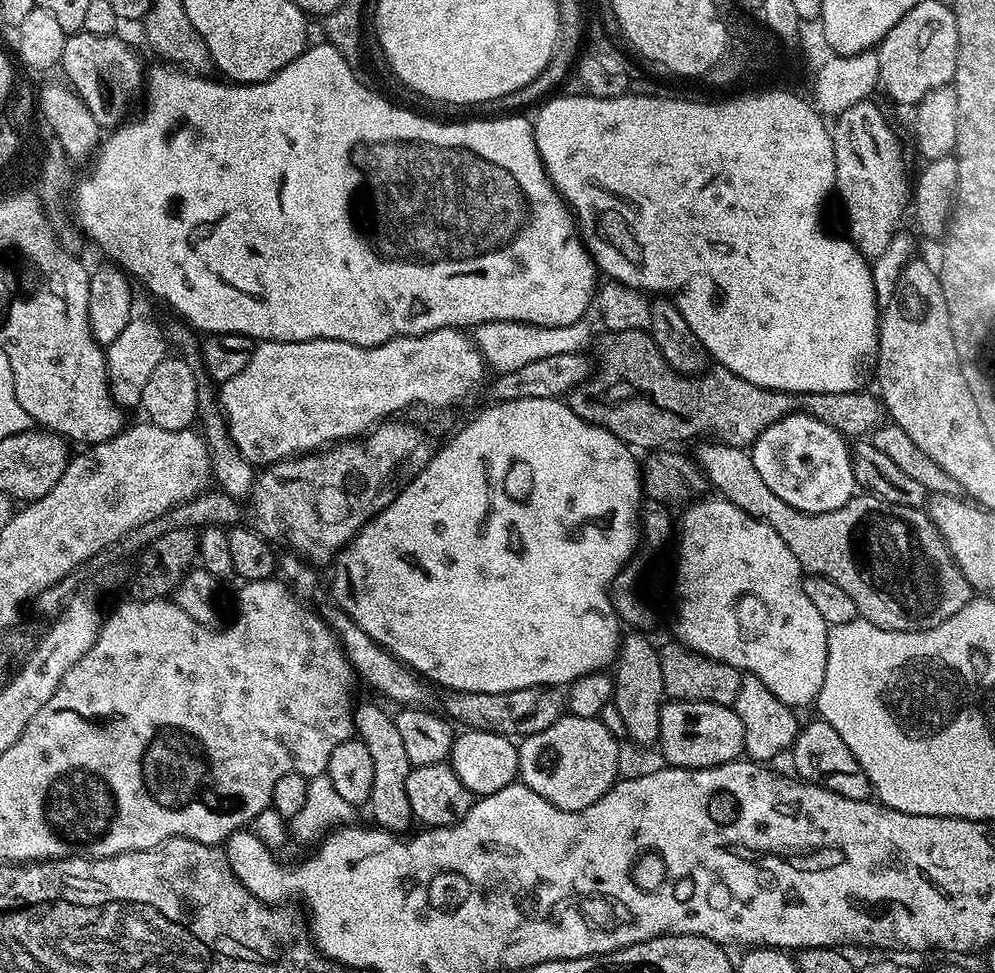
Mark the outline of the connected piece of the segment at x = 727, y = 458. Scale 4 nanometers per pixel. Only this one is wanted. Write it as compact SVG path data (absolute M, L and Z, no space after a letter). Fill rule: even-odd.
M723 442L711 443L700 444L697 446L696 452L694 451L694 459L703 470L704 475L707 476L709 485L715 491L717 488L720 491L717 493L723 499L728 500L731 504L738 506L742 510L746 510L746 514L750 514L754 518L758 518L771 526L778 534L778 538L782 538L782 542L786 542L786 546L790 546L790 554L794 554L794 558L798 558L800 567L805 573L813 576L825 576L834 581L838 586L842 586L842 590L846 590L846 594L850 594L850 598L854 598L854 606L857 613L863 619L869 620L874 626L878 626L882 630L894 630L895 632L921 632L922 630L930 630L934 626L942 626L942 622L946 622L946 618L954 618L954 614L958 614L958 610L962 610L962 606L966 606L974 598L974 590L970 586L970 582L966 582L966 578L956 565L956 559L950 554L950 550L942 538L942 534L934 526L931 515L927 511L911 508L910 505L891 504L874 495L856 494L853 495L852 499L847 500L838 510L830 510L829 512L799 512L794 506L782 502L782 498L778 498L778 494L774 494L774 490L770 490L767 480L762 478L762 474L758 474L758 466L753 462L751 455L745 449L735 448Z

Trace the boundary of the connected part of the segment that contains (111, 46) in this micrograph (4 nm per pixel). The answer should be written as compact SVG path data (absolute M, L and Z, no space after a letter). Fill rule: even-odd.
M86 31L73 32L67 37L65 49L58 65L59 71L64 71L63 79L67 81L73 92L80 96L80 100L90 110L101 129L111 130L121 123L129 115L128 107L132 99L141 95L146 84L146 68L140 65L138 57L132 53L132 48L124 40L119 40L119 35L95 36Z

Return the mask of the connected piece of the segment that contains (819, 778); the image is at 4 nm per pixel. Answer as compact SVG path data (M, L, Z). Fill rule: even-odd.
M813 718L809 724L805 723L796 733L796 741L792 743L791 771L801 780L810 784L821 784L826 790L834 790L834 794L842 794L842 798L851 800L866 800L870 796L870 785L862 766L850 754L850 746L842 742L838 730L830 726L825 720Z

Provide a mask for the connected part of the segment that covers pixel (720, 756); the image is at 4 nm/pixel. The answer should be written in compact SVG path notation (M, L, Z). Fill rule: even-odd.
M669 699L660 706L660 739L658 749L664 755L663 763L673 768L713 768L719 764L729 764L745 755L742 720L738 718L735 707L715 704L705 700Z

